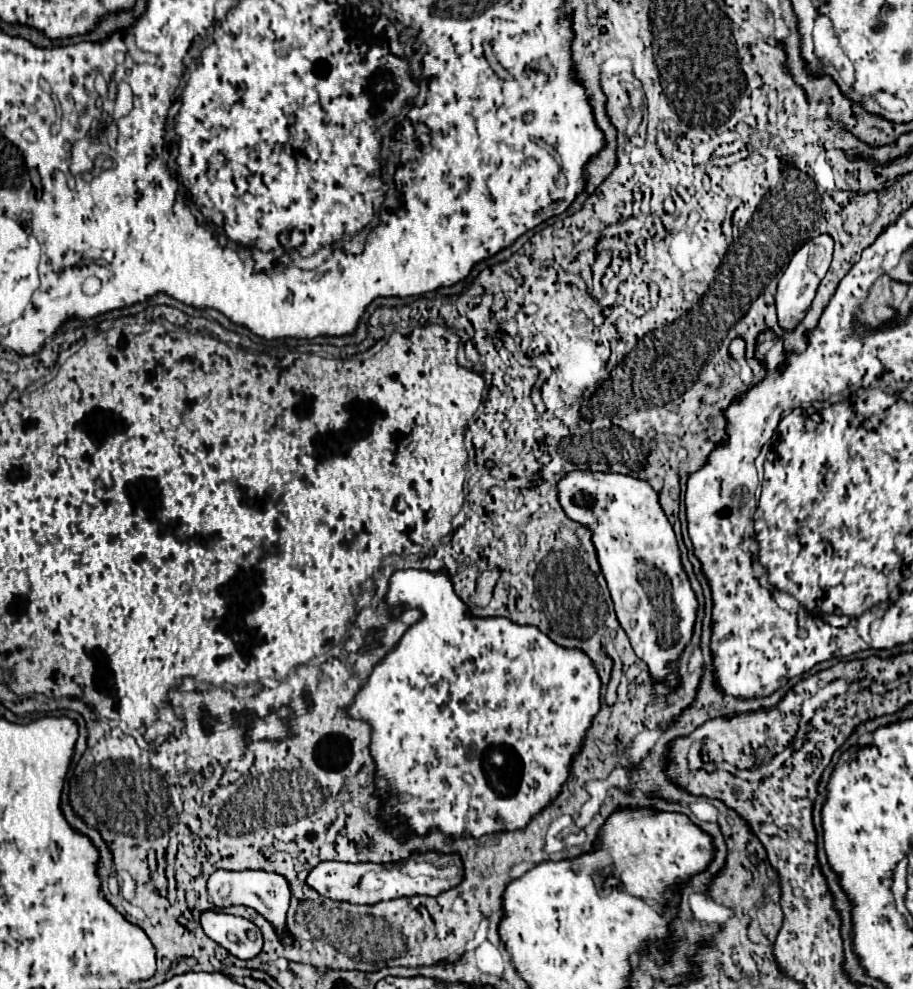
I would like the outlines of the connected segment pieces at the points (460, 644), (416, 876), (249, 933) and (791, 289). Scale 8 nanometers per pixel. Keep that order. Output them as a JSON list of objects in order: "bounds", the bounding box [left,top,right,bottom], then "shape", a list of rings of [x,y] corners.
[{"bounds":[346,568,602,838],"shape":[[[414,568],[396,570],[390,578],[390,586],[388,586],[384,600],[390,608],[392,618],[398,618],[404,610],[410,610],[410,608],[420,610],[422,618],[414,626],[408,626],[408,630],[398,640],[398,644],[372,668],[366,684],[358,690],[352,706],[346,710],[350,718],[366,720],[372,726],[370,754],[374,758],[374,786],[376,788],[392,786],[396,790],[396,796],[392,796],[386,810],[382,810],[380,820],[388,820],[396,816],[416,836],[426,836],[434,830],[440,830],[448,838],[464,838],[464,836],[480,838],[484,834],[514,832],[514,830],[526,828],[530,820],[560,794],[562,784],[568,780],[574,754],[580,754],[586,732],[590,730],[592,720],[600,710],[602,682],[600,682],[594,662],[590,662],[588,654],[582,650],[574,650],[574,648],[566,650],[564,646],[558,646],[546,634],[542,634],[536,626],[518,626],[504,616],[474,618],[468,610],[468,604],[464,604],[460,596],[454,592],[452,578],[448,576],[444,568],[436,572],[414,570]]]},{"bounds":[306,852,460,904],"shape":[[[426,852],[420,856],[412,856],[402,862],[394,864],[372,864],[372,862],[360,862],[360,864],[346,864],[346,862],[320,862],[314,870],[310,870],[306,884],[330,900],[342,900],[350,904],[378,904],[382,900],[392,900],[400,896],[438,896],[440,892],[460,884],[460,872],[452,874],[448,870],[448,864],[442,864],[442,854],[438,852]]]},{"bounds":[200,912,262,960],"shape":[[[204,912],[200,922],[206,936],[240,960],[252,960],[262,952],[262,934],[258,926],[246,918],[224,912]]]},{"bounds":[776,234,834,332],"shape":[[[822,234],[818,238],[808,240],[792,256],[792,260],[790,260],[784,276],[778,282],[778,292],[776,292],[776,312],[778,312],[778,324],[780,324],[780,328],[792,332],[796,328],[796,324],[800,324],[800,320],[806,316],[806,312],[808,312],[808,308],[810,308],[810,304],[814,300],[816,288],[822,282],[822,278],[826,276],[828,266],[832,262],[832,248],[834,248],[832,238],[828,234]]]}]

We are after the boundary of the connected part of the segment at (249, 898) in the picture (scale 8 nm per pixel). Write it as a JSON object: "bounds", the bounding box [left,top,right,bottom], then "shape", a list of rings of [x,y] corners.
{"bounds":[206,870,294,946],"shape":[[[216,870],[208,878],[206,888],[208,888],[208,896],[216,908],[228,908],[228,906],[238,906],[238,904],[250,906],[274,926],[274,930],[284,946],[294,944],[294,936],[286,930],[286,910],[290,904],[290,892],[288,892],[286,880],[280,874],[262,872],[262,870],[244,870],[244,872]]]}

